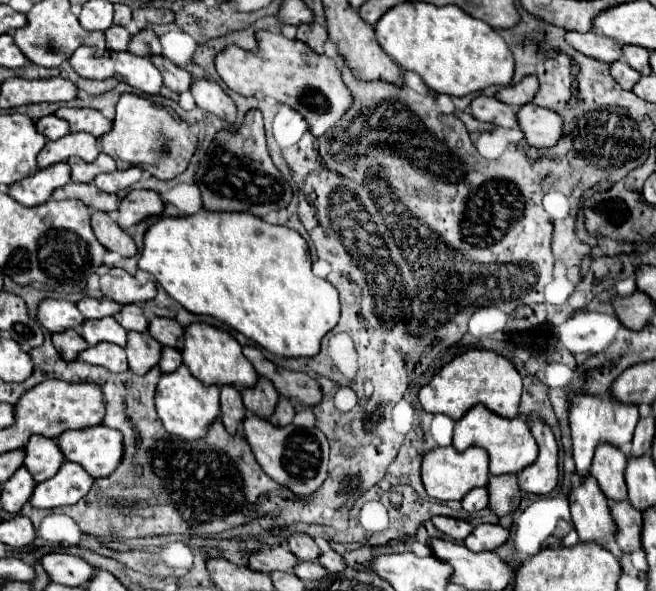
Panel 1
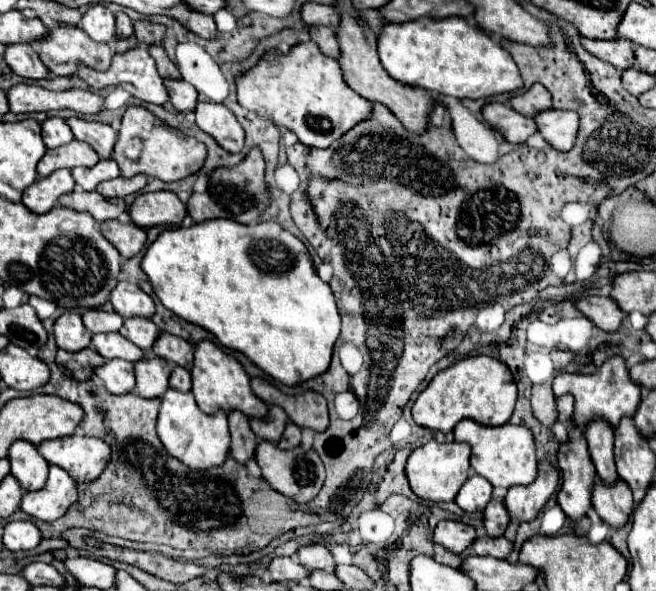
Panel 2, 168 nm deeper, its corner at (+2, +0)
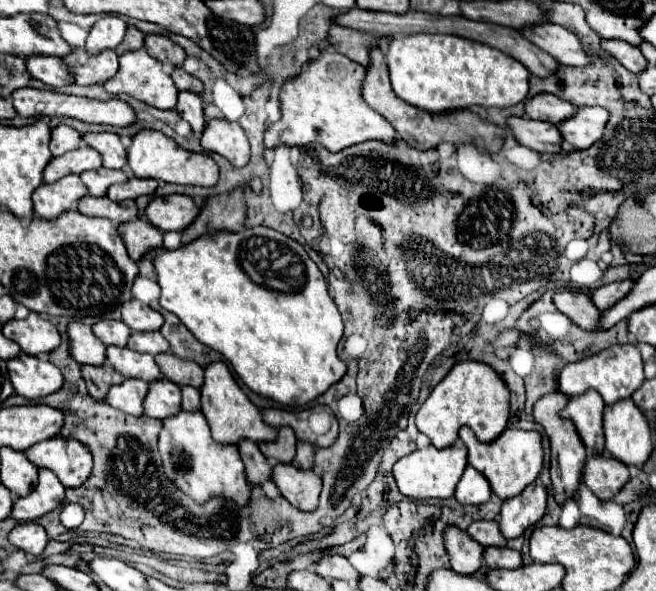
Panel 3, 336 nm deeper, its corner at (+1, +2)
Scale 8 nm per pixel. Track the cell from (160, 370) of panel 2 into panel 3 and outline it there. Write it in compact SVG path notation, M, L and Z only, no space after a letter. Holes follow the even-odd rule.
M159 380L159 384L149 384L145 400L145 416L155 420L167 420L181 410L181 390L169 380Z

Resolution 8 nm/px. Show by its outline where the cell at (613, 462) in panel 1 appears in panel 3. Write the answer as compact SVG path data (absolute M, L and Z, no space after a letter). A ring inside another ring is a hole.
M595 390L583 392L583 396L571 396L559 416L571 420L587 446L589 454L601 454L603 448L603 398Z

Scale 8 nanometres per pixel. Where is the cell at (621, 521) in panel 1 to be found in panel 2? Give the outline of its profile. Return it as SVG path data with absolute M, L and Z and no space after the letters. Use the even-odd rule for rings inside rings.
M620 480L614 486L606 486L604 482L596 482L592 490L592 506L598 512L598 516L612 526L614 530L620 530L628 524L632 516L632 490Z

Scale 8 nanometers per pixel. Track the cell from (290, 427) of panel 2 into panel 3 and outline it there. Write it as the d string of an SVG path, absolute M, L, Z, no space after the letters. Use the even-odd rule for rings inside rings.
M297 444L297 456L295 456L295 466L297 468L313 468L315 460L315 448L311 444Z

